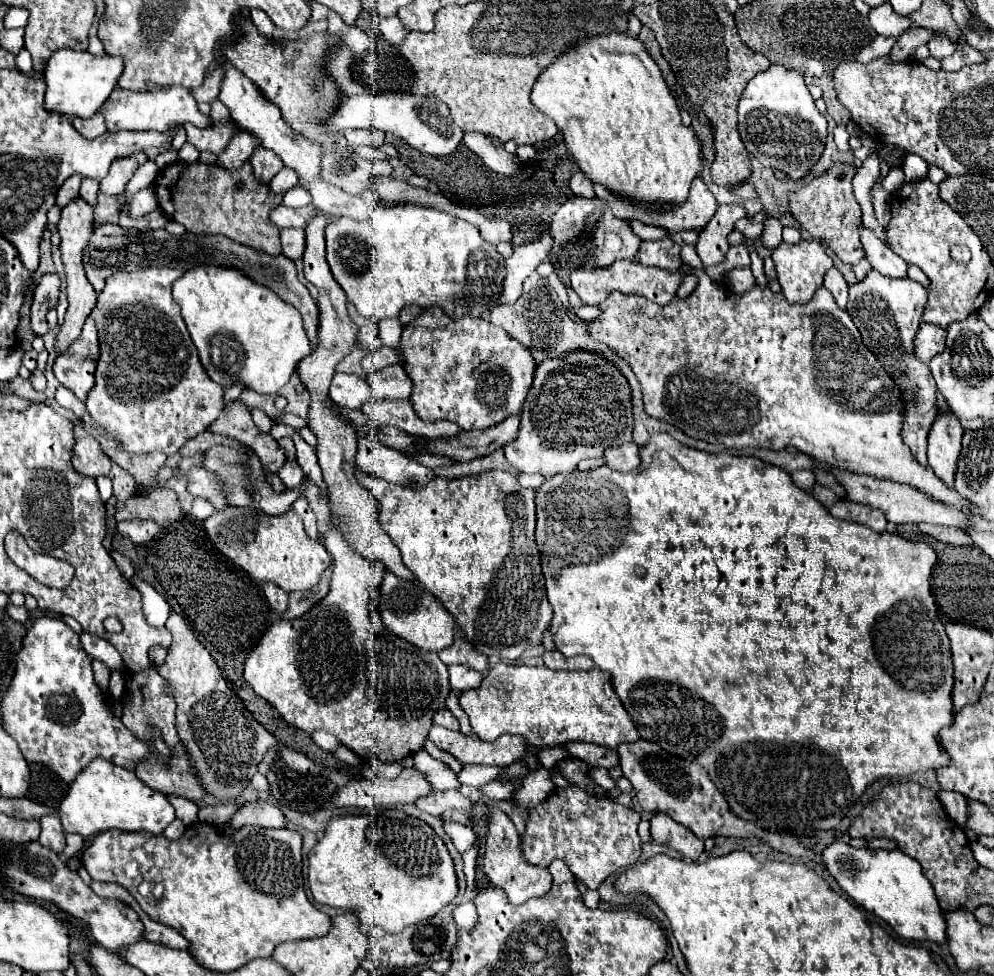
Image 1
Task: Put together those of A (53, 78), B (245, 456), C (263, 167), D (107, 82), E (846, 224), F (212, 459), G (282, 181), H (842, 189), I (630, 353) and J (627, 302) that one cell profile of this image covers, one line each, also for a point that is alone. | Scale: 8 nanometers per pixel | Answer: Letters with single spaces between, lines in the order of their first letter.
A D
B F
C
E H
G
I J

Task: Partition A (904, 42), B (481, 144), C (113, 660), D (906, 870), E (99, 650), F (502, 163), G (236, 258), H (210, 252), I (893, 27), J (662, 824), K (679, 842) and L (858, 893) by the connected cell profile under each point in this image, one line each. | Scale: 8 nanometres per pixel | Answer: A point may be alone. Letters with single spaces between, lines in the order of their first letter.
A
B F
C E
D L
G H
I
J K

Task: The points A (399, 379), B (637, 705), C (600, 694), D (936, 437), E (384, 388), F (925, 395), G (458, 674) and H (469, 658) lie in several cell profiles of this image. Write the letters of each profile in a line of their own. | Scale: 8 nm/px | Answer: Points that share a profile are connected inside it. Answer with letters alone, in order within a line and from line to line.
A E
B
C
D
F
G
H

